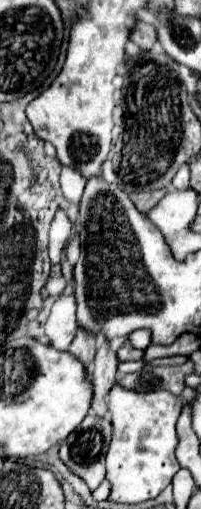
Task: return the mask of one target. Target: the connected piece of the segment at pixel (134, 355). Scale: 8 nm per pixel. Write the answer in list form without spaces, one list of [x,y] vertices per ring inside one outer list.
[[[123,344],[121,348],[119,348],[119,352],[117,352],[117,356],[119,356],[119,360],[121,362],[127,362],[127,360],[141,360],[143,358],[143,350],[137,350],[137,348],[131,348],[129,344]]]

